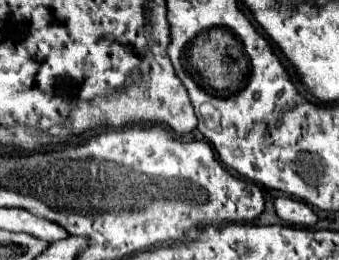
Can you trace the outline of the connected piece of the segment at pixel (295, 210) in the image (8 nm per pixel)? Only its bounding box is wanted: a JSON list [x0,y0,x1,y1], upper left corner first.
[274,197,318,227]

